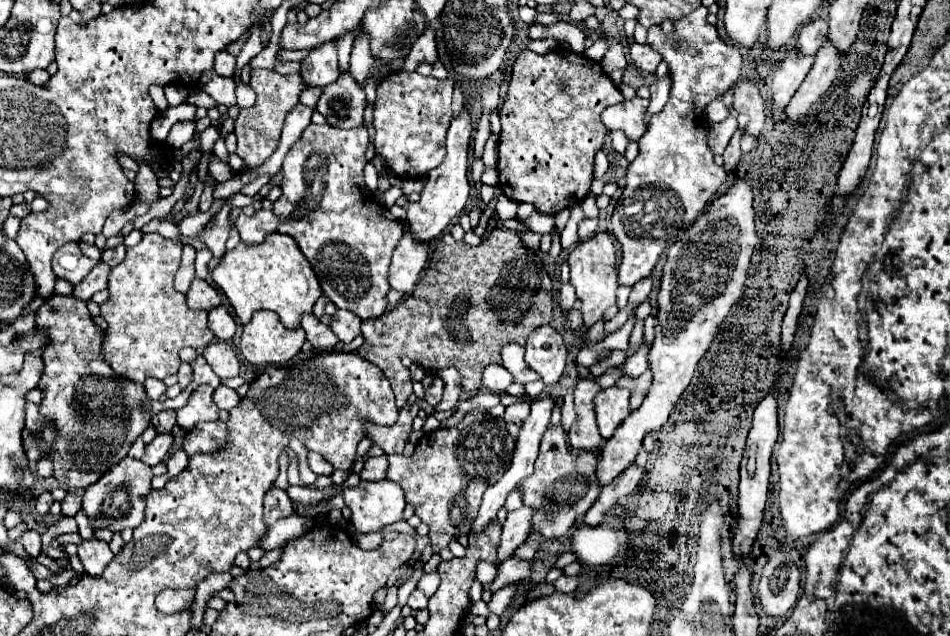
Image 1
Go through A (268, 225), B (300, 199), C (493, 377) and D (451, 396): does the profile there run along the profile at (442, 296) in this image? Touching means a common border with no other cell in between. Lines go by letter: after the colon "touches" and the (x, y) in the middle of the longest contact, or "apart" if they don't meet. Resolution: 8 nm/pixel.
A: apart
B: touches (374, 317)
C: touches (484, 368)
D: touches (457, 370)

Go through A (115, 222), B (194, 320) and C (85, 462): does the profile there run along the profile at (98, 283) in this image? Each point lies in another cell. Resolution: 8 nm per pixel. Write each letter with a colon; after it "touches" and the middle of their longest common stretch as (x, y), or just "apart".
A: apart
B: touches (107, 277)
C: touches (78, 298)

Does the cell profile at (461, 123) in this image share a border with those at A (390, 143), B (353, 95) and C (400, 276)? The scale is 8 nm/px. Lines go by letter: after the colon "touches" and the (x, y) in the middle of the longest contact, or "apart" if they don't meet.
A: touches (445, 150)
B: apart
C: touches (413, 239)

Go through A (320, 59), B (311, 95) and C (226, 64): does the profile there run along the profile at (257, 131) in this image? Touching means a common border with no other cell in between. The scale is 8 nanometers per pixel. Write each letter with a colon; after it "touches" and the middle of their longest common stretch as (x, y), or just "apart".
A: touches (303, 79)
B: touches (301, 93)
C: apart

